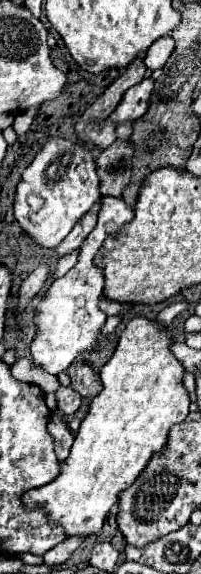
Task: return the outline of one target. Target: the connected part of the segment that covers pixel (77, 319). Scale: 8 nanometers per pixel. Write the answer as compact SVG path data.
M110 196L102 198L98 224L84 240L76 266L50 286L50 290L46 292L46 296L38 306L38 314L36 314L38 336L30 346L34 366L40 366L48 374L58 376L60 372L68 370L68 366L76 360L76 356L82 356L82 358L94 356L98 336L100 336L100 326L104 326L106 322L106 314L100 312L98 308L104 276L102 276L102 270L94 264L94 256L100 250L102 242L132 218L134 218L134 208L126 206L122 198L110 198Z

